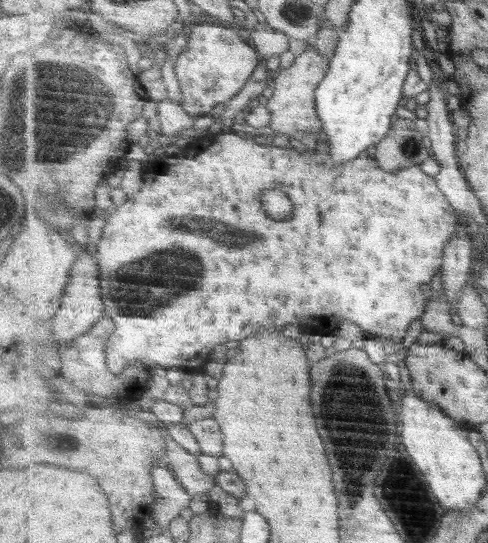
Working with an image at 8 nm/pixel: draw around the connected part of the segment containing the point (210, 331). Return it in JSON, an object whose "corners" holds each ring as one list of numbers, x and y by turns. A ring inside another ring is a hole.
{"corners":[[214,131,212,134,199,137,190,144,186,153,163,155,157,159,157,164,153,166,151,172,144,172,145,179,141,190,133,197,129,197,125,204,119,206,111,218,107,218,109,224,105,228,105,236,99,244,99,262,103,264,103,300,107,300,107,316,115,318,115,322,119,324,117,332,111,336,109,346,107,346,109,366,115,374,123,372,129,362,142,360,142,358,143,360,151,358,151,360,155,360,156,365,161,364,161,366,167,366,168,369,185,369,187,367,202,369,203,365,210,360,210,356,217,346,231,342,231,340,245,340,245,338,253,336,253,330,255,332,265,332,263,328,271,330,271,314,273,314,273,324,277,328,287,326,289,310,291,310,291,322,295,322,295,324,305,324,307,318,339,316,339,312,341,312,343,320,353,320,373,334,379,334,379,336,391,338,391,340,405,340,413,322,422,319,427,312,431,296,427,296,423,286,431,284,433,278,442,273,449,241,455,239,460,228,468,227,463,221,465,217,453,205,450,205,450,200,438,185,436,177,423,172,421,165,400,171,388,171,375,157,371,158,368,151,362,152,359,160,355,160,355,162,351,160,351,162,338,165,332,155,329,140,320,144,317,141,313,148,317,150,317,154,303,156,299,150,291,146,257,144,255,140,243,138,235,132,219,133],[265,188,279,188,291,196,291,200,295,202,295,218,293,220,277,222,271,216,259,216,259,192,263,192],[203,224,213,224,217,228,211,226,211,232,207,232,205,228,201,228]]}

